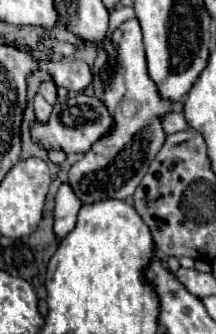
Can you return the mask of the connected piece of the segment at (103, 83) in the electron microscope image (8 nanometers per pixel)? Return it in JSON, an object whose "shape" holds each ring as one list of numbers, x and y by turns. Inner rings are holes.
{"shape":[[139,20,123,22,103,48,99,48,93,64,93,92,103,102,113,118,107,134,103,134,83,160,75,162,69,170,69,184,81,202,97,202,105,198,131,198,157,152,165,144,163,118,179,104,159,94,157,84,147,72,147,58]]}

